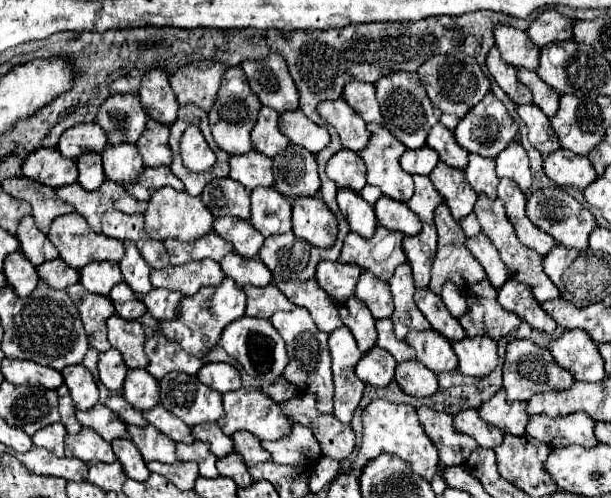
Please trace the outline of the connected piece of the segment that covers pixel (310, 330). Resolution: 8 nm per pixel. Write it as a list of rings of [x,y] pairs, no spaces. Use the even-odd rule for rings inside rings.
[[[294,308],[292,312],[276,312],[270,322],[280,332],[282,340],[286,342],[286,350],[290,356],[290,362],[284,370],[284,378],[298,388],[298,392],[314,392],[316,394],[316,406],[322,414],[332,414],[332,360],[328,350],[328,334],[320,332],[306,308]]]

